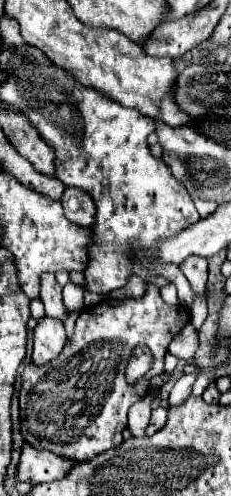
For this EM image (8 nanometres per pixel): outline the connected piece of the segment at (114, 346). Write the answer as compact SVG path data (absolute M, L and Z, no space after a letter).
M149 284L147 296L143 296L143 300L105 298L97 306L85 308L77 318L73 336L71 340L67 340L63 352L55 360L51 360L51 364L45 366L27 364L23 370L19 404L21 404L21 436L25 438L25 442L29 442L39 450L49 450L57 456L71 458L75 462L91 460L91 456L97 456L103 450L119 446L123 442L121 432L127 426L127 412L141 398L135 392L135 388L127 384L123 376L123 364L127 364L127 356L137 344L147 344L151 348L155 356L155 366L137 384L137 388L149 388L149 380L153 376L163 374L163 360L169 342L189 322L189 318L191 316L187 308L165 304L155 284Z

